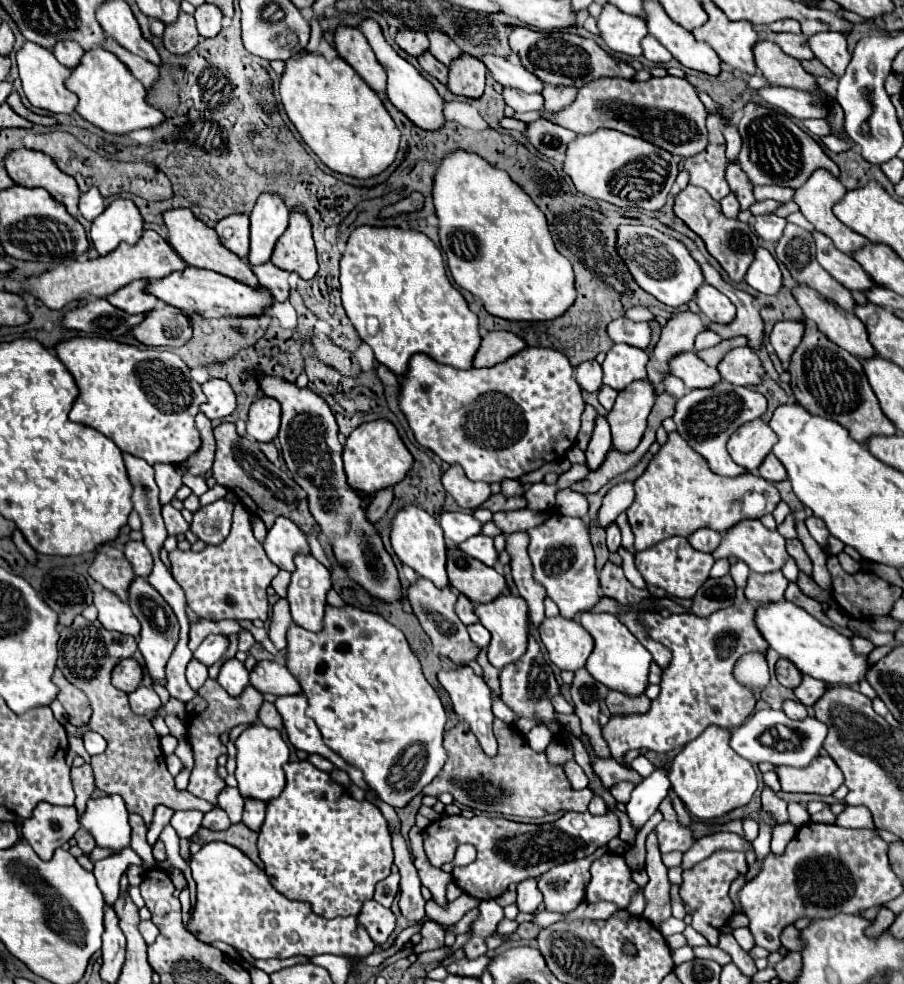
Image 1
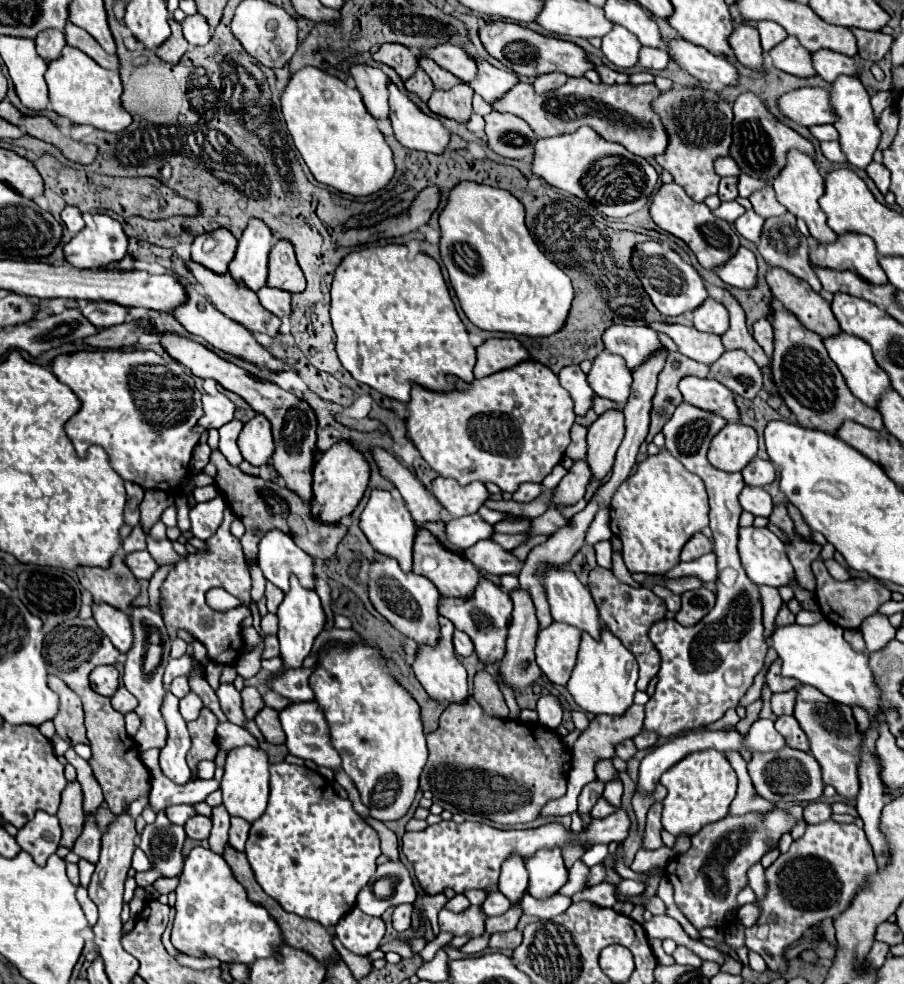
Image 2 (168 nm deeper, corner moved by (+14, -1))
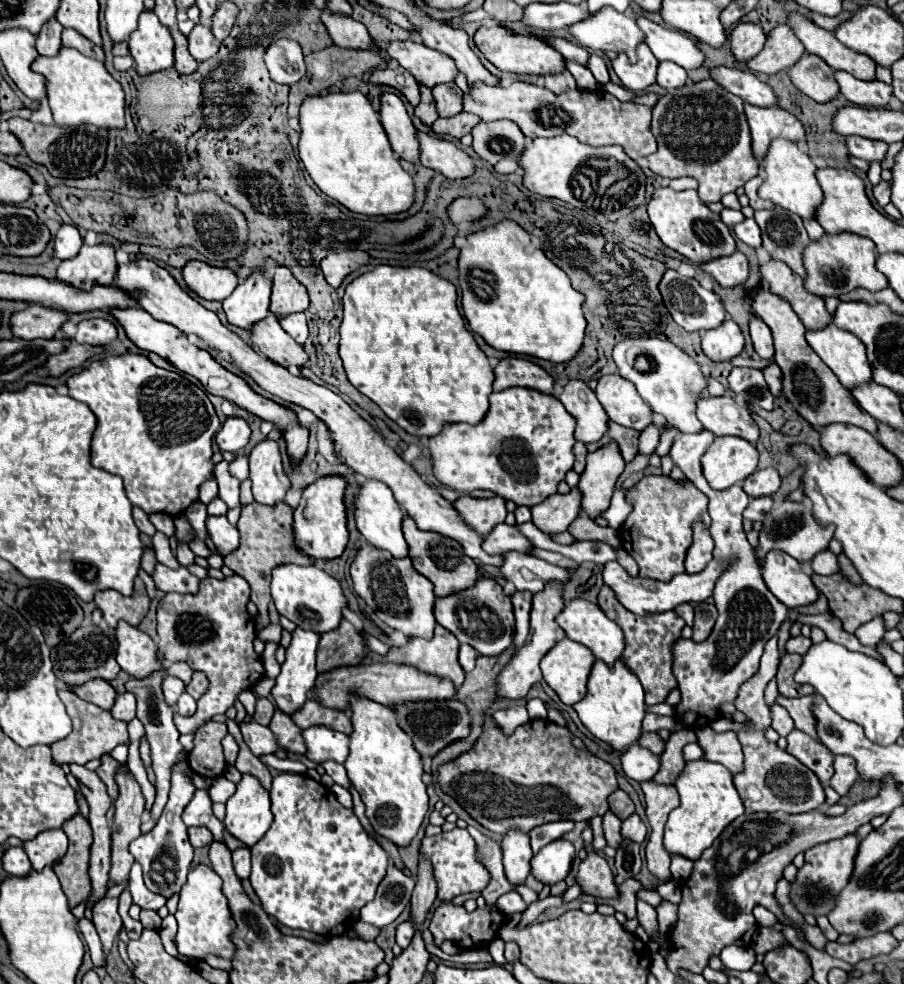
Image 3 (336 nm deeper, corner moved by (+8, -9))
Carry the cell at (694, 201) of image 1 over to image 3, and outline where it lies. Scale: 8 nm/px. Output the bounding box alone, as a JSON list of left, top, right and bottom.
[648,188,736,264]

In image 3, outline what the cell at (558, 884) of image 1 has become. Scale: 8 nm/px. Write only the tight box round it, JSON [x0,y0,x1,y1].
[532,838,574,884]

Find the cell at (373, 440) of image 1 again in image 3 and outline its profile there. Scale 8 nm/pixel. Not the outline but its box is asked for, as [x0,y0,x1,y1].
[294,476,348,560]

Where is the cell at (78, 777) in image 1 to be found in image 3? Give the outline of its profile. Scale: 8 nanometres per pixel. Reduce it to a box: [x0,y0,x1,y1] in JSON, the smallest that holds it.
[52,814,92,908]

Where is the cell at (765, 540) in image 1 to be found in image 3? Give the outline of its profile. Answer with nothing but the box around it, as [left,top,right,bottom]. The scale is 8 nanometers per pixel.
[762,552,820,608]

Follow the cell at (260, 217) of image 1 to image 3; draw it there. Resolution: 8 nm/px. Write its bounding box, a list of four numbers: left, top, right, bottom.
[222,272,270,330]

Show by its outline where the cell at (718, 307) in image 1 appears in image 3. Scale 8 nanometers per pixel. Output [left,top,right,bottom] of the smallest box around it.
[702,320,744,362]

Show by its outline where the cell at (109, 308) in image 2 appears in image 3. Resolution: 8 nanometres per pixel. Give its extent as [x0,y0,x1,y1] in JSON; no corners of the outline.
[74,320,116,346]

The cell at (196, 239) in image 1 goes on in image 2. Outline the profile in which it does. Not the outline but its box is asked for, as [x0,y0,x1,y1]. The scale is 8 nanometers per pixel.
[186,260,280,336]

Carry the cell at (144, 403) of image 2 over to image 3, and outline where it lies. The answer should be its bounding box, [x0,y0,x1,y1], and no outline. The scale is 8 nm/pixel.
[68,354,220,516]

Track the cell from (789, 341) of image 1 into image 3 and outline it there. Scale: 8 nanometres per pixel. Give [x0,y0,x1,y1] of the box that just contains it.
[750,316,774,358]

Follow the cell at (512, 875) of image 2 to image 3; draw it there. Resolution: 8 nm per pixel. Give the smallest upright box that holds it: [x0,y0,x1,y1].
[502,828,532,886]

